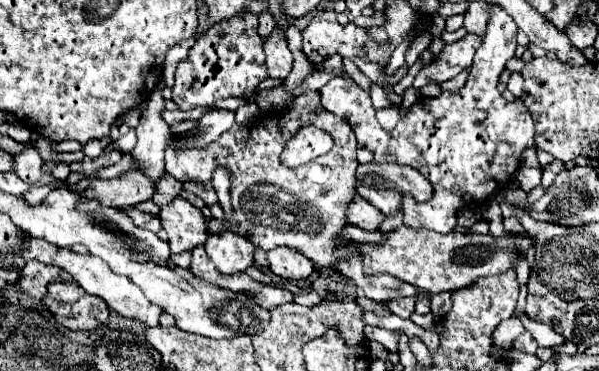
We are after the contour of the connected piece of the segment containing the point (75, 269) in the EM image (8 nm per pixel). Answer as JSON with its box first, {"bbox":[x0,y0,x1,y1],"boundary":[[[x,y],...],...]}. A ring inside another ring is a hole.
{"bbox":[22,239,162,327],"boundary":[[[30,239],[30,247],[22,253],[24,259],[40,259],[42,263],[50,263],[50,265],[58,265],[62,269],[66,269],[74,281],[90,295],[98,295],[102,299],[106,299],[106,303],[110,305],[110,309],[126,319],[132,319],[132,321],[140,321],[142,325],[146,327],[158,327],[158,319],[160,319],[160,313],[162,309],[152,305],[144,295],[142,295],[142,289],[134,283],[130,283],[130,279],[126,277],[120,277],[116,273],[110,271],[110,267],[106,267],[106,263],[102,263],[102,259],[94,257],[94,255],[88,255],[88,253],[74,253],[70,247],[56,247],[44,239]]]}

